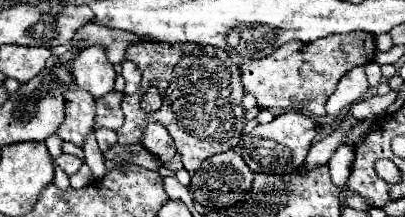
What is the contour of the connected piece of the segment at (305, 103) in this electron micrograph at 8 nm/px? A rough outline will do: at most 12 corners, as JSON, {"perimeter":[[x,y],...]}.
{"perimeter":[[374,36],[290,40],[240,66],[258,108],[308,110],[374,60]]}

